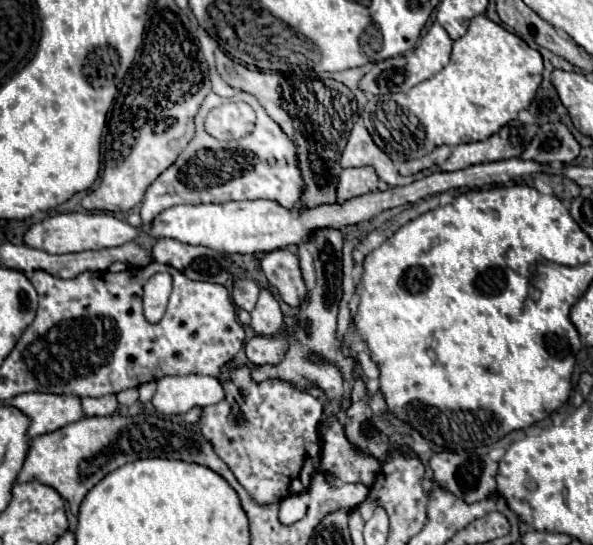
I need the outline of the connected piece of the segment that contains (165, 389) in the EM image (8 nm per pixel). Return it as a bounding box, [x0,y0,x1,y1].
[152,375,224,415]

